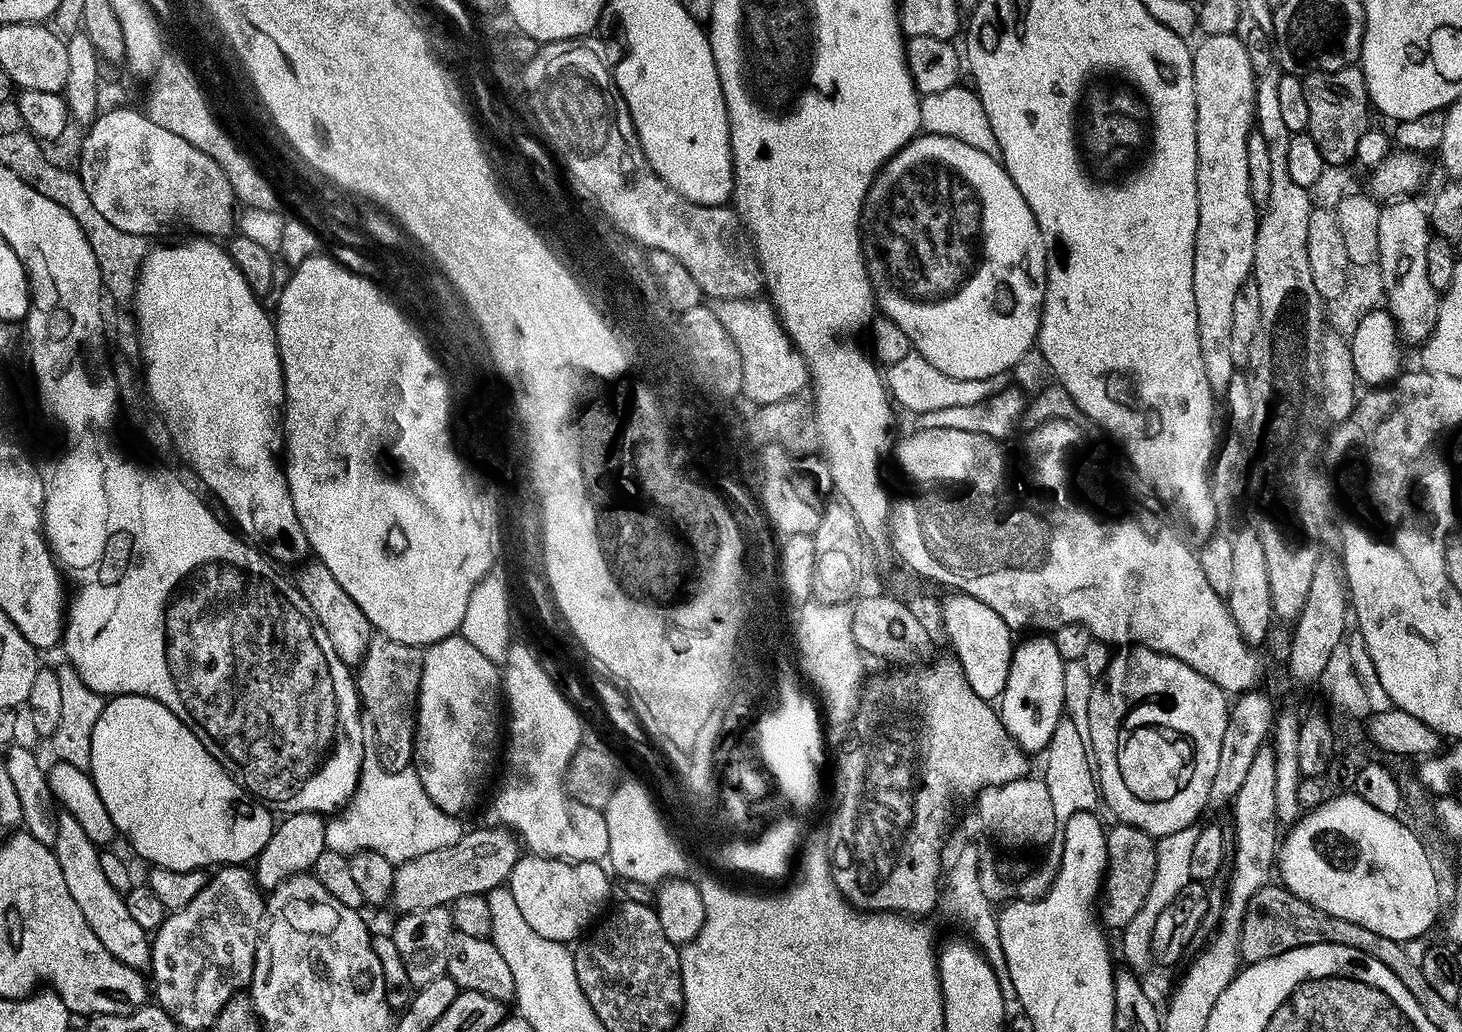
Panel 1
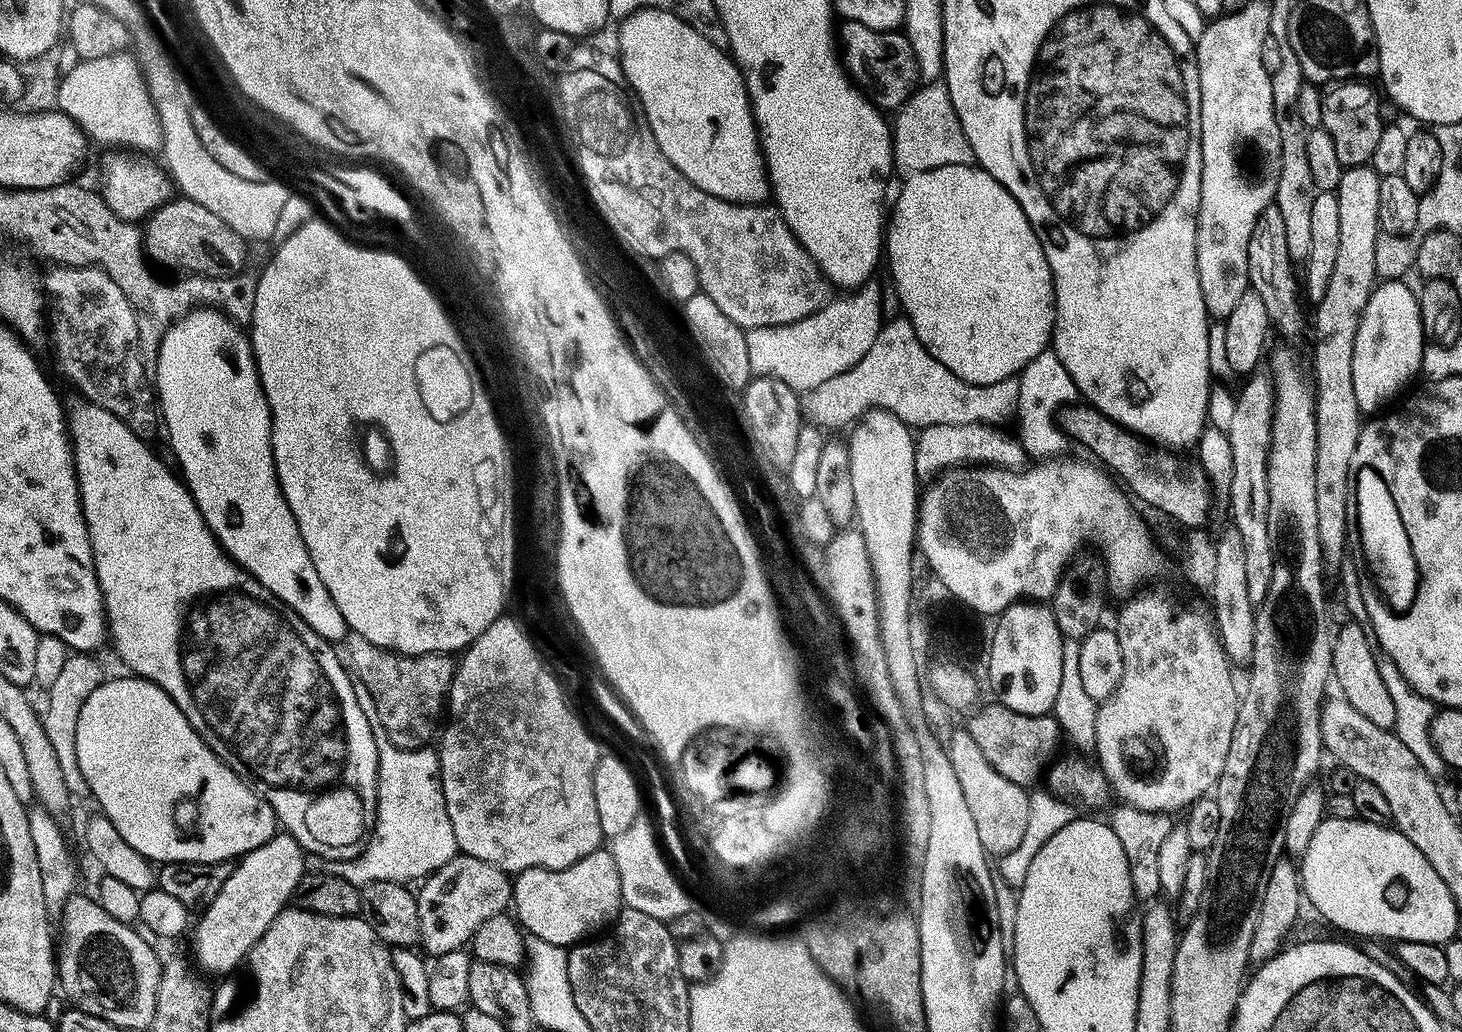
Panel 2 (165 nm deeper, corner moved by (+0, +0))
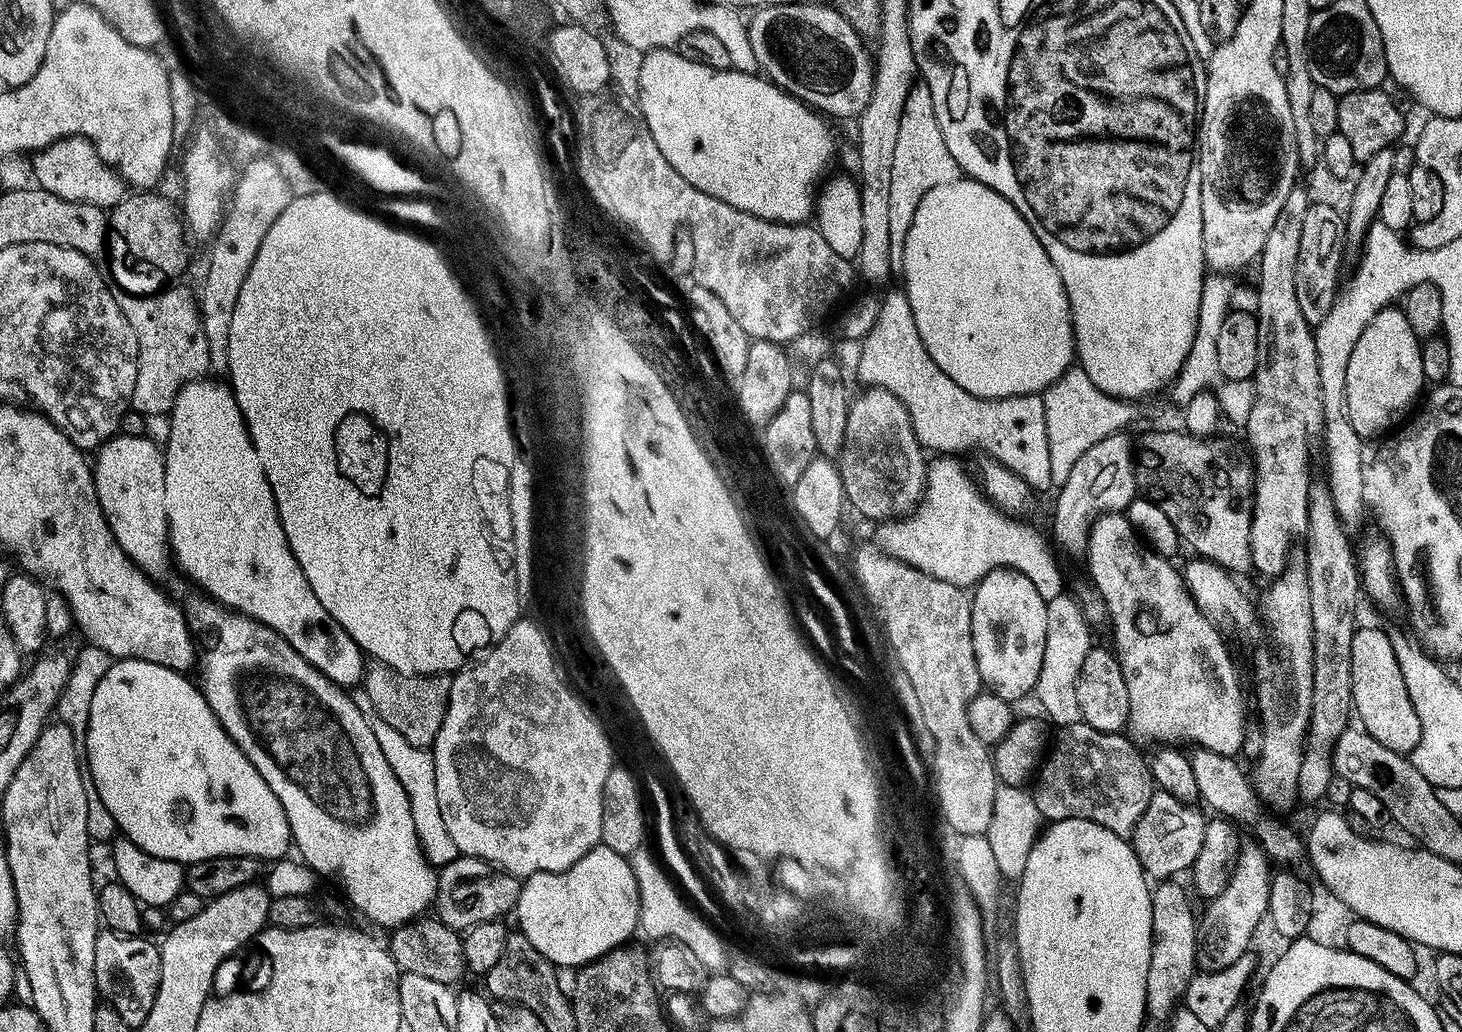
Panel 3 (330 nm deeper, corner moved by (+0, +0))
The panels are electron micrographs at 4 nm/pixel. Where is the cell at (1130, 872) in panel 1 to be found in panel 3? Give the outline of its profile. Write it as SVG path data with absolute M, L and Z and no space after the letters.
M1153 791L1150 806L1146 806L1146 814L1138 818L1138 826L1130 837L1134 854L1149 877L1157 876L1155 879L1160 882L1179 877L1176 875L1179 872L1187 873L1194 858L1198 858L1198 850L1202 850L1206 816L1192 807L1196 806L1174 798L1174 794Z

